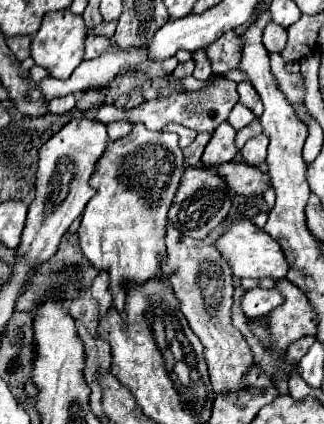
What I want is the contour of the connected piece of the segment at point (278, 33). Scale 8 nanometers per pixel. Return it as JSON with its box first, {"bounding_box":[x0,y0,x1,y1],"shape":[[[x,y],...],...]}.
{"bounding_box":[263,22,287,52],"shape":[[[269,22],[263,30],[263,44],[269,52],[281,52],[287,44],[287,30],[281,28],[279,24]]]}

